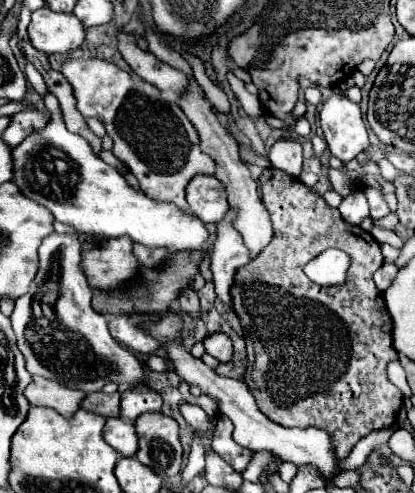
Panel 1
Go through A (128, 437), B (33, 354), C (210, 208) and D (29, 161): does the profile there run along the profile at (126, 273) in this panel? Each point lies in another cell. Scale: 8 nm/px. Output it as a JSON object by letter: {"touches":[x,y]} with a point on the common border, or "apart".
{"A":"apart","B":{"touches":[84,270]},"C":"apart","D":{"touches":[124,236]}}

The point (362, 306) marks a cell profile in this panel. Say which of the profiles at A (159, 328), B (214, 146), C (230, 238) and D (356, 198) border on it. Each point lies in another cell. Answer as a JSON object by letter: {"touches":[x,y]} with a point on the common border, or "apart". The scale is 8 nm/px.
{"A":{"touches":[291,427]},"B":{"touches":[271,225]},"C":{"touches":[233,284]},"D":{"touches":[345,220]}}

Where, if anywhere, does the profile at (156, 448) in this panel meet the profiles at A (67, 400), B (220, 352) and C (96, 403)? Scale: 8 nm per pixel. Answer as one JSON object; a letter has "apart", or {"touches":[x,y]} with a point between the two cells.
{"A":"apart","B":"apart","C":"apart"}

